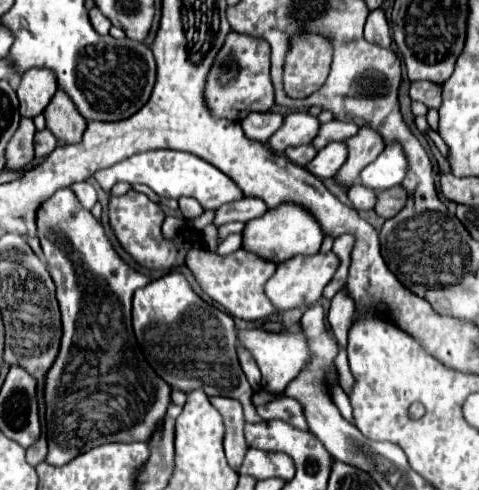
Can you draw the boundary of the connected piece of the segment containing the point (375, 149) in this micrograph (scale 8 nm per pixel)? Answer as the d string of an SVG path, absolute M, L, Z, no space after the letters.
M363 126L357 136L347 140L349 144L349 160L341 166L341 170L337 172L337 182L343 186L353 184L359 178L359 172L371 164L385 148L385 142L381 138L379 132L375 132L369 126Z

